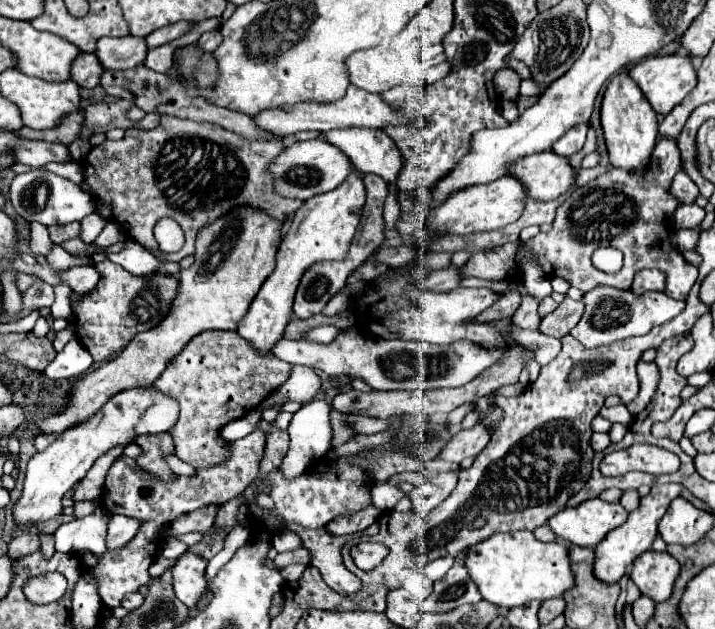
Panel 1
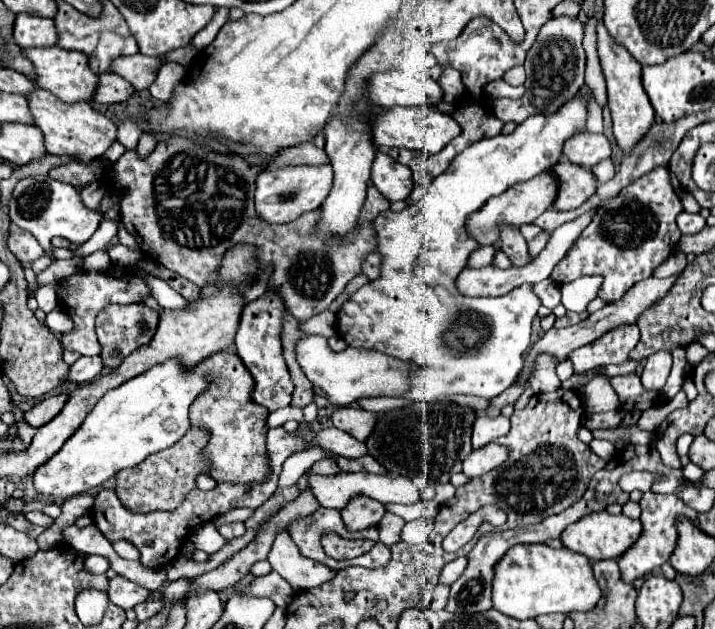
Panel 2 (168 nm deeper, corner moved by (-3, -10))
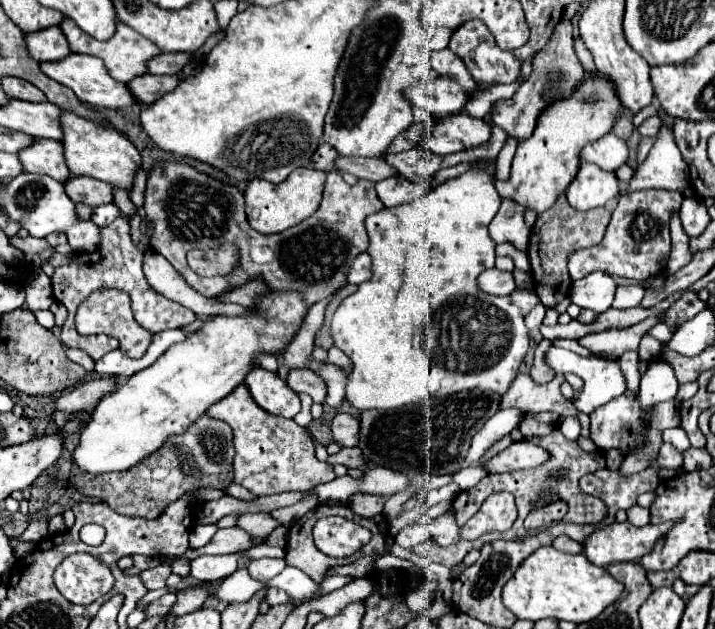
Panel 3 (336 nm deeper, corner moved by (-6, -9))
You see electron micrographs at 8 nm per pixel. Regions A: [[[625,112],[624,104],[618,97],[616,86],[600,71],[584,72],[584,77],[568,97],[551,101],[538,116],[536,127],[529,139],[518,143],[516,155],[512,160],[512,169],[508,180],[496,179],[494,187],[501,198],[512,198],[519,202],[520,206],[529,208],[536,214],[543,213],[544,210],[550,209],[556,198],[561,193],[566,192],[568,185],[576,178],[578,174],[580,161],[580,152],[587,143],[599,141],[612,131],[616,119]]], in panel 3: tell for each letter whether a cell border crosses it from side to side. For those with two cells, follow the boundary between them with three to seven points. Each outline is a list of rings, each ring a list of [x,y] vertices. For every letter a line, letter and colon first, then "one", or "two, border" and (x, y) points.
A: one

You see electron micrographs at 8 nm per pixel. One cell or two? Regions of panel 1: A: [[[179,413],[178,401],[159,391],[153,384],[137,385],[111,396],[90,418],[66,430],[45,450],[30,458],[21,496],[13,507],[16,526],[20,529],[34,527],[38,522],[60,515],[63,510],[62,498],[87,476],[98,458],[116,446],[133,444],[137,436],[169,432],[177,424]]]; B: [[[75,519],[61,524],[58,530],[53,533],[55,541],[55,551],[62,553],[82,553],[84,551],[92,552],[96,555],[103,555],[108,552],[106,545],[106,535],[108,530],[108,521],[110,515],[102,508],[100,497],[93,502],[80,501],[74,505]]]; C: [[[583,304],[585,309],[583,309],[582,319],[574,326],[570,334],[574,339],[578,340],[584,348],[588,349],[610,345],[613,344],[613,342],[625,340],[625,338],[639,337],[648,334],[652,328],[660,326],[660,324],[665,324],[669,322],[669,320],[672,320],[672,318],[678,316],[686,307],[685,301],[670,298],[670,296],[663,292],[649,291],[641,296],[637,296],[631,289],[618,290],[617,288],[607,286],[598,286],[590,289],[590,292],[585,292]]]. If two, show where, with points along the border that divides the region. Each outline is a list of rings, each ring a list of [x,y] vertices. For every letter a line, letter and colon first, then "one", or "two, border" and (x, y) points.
A: one
B: two, border (93, 502), (94, 510), (91, 513), (75, 518)
C: one

